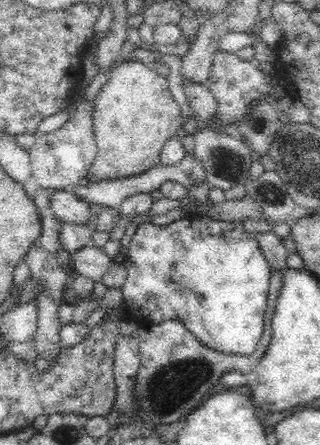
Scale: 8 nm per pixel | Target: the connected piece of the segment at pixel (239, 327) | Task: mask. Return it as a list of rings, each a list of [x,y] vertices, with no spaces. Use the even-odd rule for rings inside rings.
[[[184,216],[160,226],[149,221],[137,224],[129,244],[125,258],[120,260],[127,271],[121,288],[126,320],[143,325],[175,319],[209,349],[237,356],[247,356],[257,350],[265,328],[263,318],[272,268],[258,245],[256,233],[249,232],[241,221]]]

